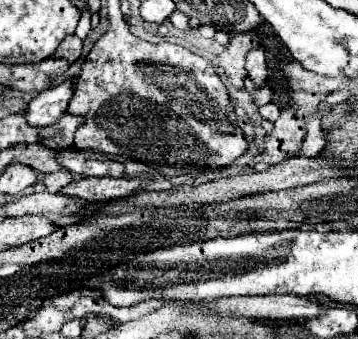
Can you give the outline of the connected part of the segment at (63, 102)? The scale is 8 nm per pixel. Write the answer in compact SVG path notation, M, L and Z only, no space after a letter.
M64 81L52 89L42 91L36 95L26 109L26 121L32 127L46 127L54 125L68 107L68 101L74 95L74 81Z

